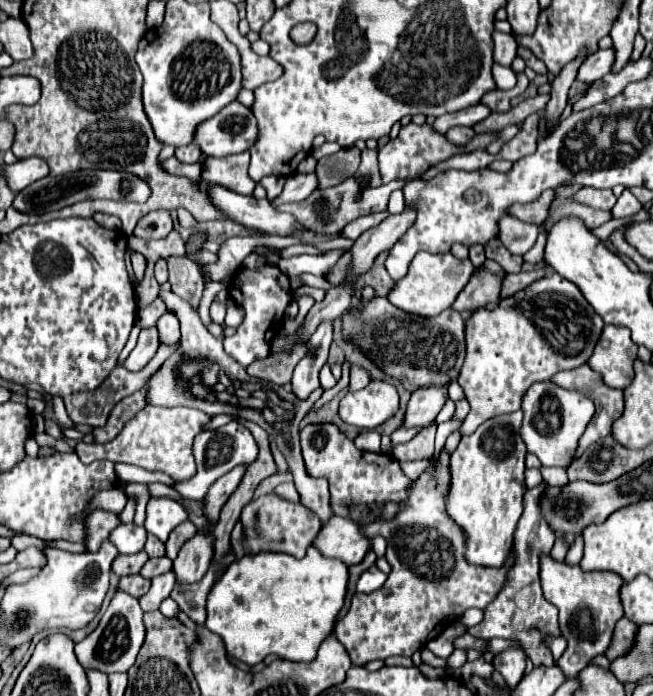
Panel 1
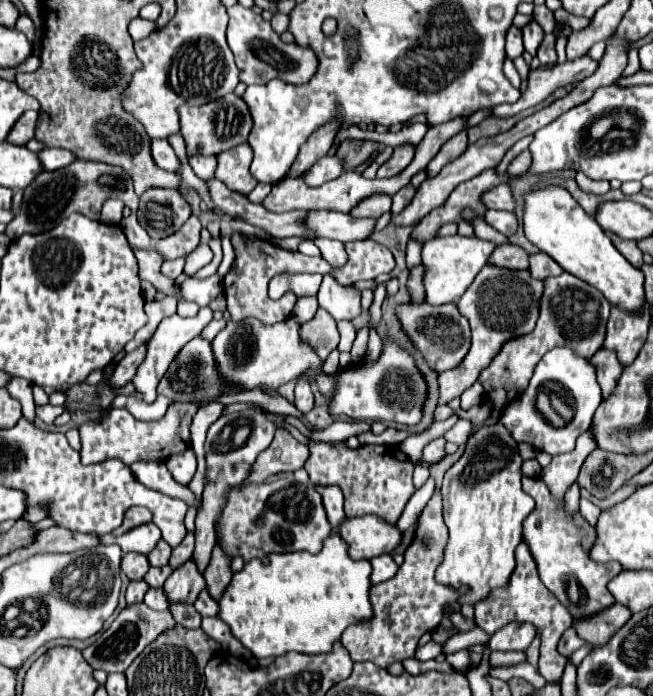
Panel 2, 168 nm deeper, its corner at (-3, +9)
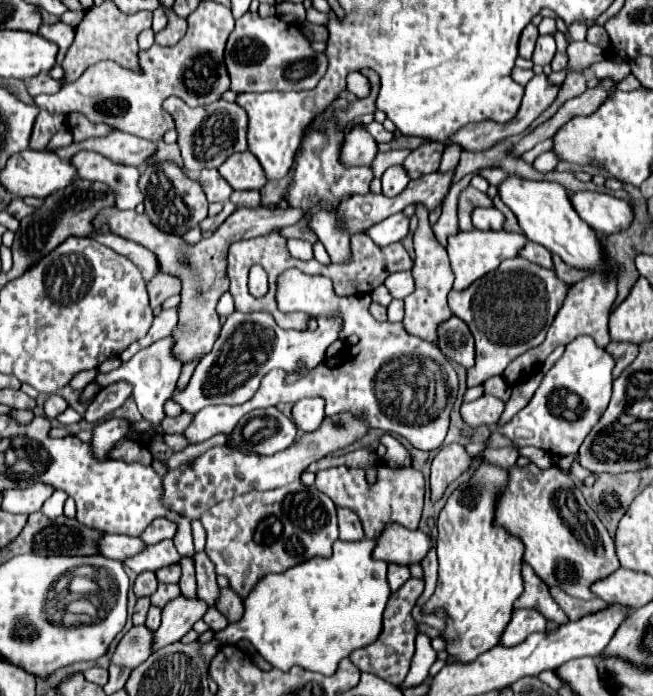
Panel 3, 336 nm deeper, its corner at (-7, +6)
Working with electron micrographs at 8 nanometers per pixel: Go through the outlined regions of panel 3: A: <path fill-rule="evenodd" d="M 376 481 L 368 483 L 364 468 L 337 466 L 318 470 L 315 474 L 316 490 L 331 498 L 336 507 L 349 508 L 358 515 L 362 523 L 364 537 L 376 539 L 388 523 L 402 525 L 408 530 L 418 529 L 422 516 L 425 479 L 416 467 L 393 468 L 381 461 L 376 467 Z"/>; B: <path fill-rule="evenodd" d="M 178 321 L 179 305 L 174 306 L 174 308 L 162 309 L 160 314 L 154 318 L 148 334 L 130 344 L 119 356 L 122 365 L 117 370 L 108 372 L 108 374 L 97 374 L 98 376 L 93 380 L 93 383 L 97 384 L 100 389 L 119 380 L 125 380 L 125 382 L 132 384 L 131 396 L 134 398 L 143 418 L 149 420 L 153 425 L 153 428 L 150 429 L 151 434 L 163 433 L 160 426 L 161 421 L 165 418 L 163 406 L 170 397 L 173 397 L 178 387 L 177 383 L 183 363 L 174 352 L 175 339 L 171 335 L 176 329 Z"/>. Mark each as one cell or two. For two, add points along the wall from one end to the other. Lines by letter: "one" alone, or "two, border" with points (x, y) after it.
A: one
B: two, border (171, 335), (164, 336), (143, 347), (122, 363)

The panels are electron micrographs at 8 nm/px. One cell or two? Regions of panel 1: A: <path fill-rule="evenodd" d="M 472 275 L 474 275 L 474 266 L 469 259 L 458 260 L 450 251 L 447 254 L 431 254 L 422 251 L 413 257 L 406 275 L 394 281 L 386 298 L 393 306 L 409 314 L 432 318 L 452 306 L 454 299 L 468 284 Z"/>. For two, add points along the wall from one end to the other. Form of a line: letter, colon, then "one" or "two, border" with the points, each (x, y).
A: one

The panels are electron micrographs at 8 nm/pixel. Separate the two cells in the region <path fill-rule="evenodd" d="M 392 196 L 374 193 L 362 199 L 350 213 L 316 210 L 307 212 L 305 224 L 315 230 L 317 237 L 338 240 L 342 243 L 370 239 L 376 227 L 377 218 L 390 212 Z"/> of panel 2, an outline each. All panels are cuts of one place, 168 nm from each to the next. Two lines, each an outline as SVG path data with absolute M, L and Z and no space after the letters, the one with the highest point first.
M374 193L357 203L350 213L357 218L379 218L384 213L390 212L391 206L392 196L386 193Z
M316 210L307 212L305 224L315 230L317 237L338 240L342 243L370 239L377 218L357 218L341 211Z

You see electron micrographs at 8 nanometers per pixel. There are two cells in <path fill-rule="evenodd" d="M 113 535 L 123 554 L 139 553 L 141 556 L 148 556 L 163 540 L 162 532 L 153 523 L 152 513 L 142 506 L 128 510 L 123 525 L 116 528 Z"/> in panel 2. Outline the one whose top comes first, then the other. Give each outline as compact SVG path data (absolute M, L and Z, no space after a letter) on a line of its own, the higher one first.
M135 506L127 512L125 516L123 525L120 528L116 528L113 532L114 536L122 536L132 531L132 529L140 528L140 526L145 524L151 524L153 522L153 515L148 508L142 506Z
M153 522L132 529L125 535L116 536L116 544L120 546L123 554L139 553L141 556L148 556L161 540L162 532Z

